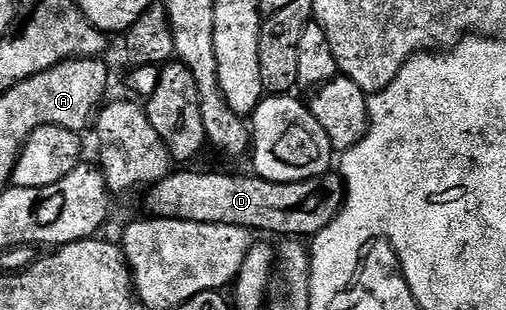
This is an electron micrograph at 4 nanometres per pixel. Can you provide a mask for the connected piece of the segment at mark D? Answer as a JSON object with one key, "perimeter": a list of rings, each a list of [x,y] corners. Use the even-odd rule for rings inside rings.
{"perimeter":[[[171,171],[169,176],[149,185],[145,193],[149,215],[160,220],[240,226],[255,233],[271,232],[274,238],[313,238],[342,208],[344,185],[337,171],[287,184],[261,180],[257,174],[249,175]]]}

